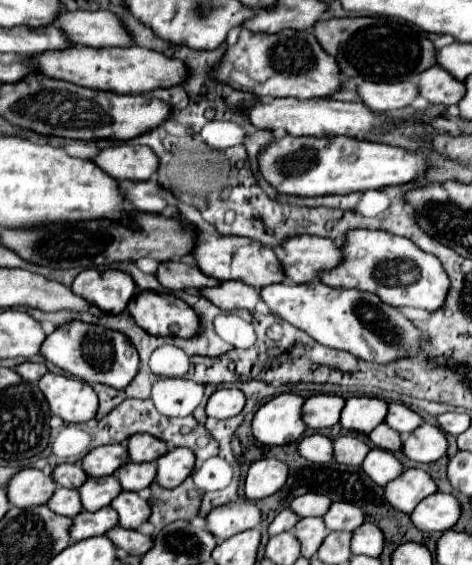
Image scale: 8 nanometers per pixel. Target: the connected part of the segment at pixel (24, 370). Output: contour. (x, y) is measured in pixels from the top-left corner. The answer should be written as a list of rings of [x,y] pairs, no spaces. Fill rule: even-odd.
[[[24,360],[22,364],[16,366],[16,372],[28,380],[28,382],[36,382],[40,380],[48,370],[46,370],[46,364],[44,362],[30,362],[30,360]]]

